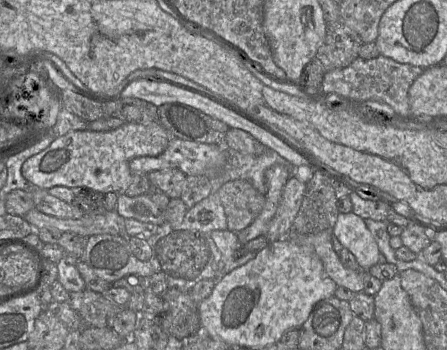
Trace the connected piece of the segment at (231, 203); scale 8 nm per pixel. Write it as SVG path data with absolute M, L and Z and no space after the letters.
M233 180L215 189L224 207L228 230L239 233L262 211L265 195L246 180Z

